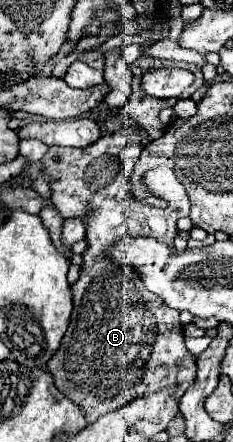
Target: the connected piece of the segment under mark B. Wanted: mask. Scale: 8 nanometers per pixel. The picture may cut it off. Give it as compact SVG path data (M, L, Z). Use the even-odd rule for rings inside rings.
M126 116L122 134L106 136L100 142L96 140L88 148L52 146L40 160L42 172L50 182L50 192L52 192L50 198L56 210L64 218L80 216L86 212L86 240L90 248L84 254L80 278L72 286L74 310L72 310L68 332L62 338L60 350L50 358L48 372L54 376L58 390L62 390L66 398L70 398L86 412L88 424L96 422L102 414L108 414L110 410L120 410L122 406L126 406L126 402L130 402L130 398L138 398L138 394L148 394L166 388L170 396L178 400L188 390L188 386L194 384L194 374L196 374L196 366L194 366L196 356L184 344L180 312L164 306L164 302L156 294L146 290L146 286L140 282L138 276L128 274L120 266L112 264L110 258L106 256L114 240L122 236L152 236L156 240L172 244L178 234L176 220L180 218L180 214L176 210L162 210L134 200L130 188L130 174L134 170L140 152L142 152L140 130L136 122L130 116Z

